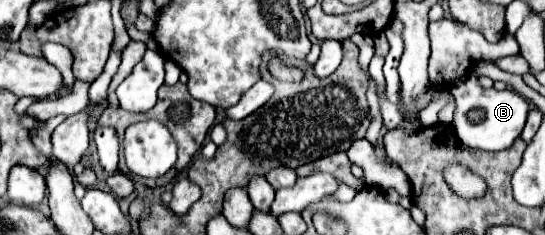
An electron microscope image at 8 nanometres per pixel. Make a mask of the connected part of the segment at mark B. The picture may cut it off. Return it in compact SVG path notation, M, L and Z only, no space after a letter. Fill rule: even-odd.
M476 74L462 76L462 80L454 82L450 90L456 98L452 130L464 146L478 148L478 150L488 150L488 152L498 152L498 150L510 148L512 142L520 136L520 132L526 124L526 114L528 114L528 102L520 94L516 94L512 90L502 90L500 92L500 90L494 90L494 88L482 88L478 84ZM472 110L482 112L482 120L474 122L470 118Z

